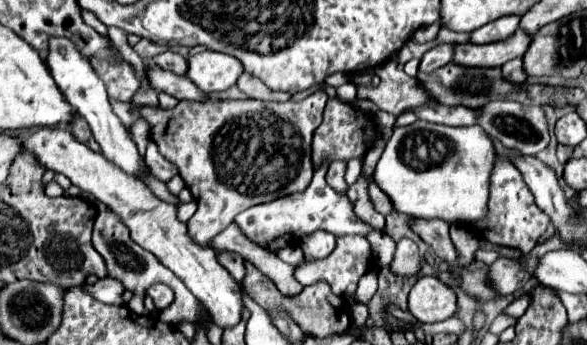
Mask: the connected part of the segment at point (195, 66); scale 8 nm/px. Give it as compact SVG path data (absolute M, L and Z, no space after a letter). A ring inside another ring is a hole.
M203 51L199 55L187 57L189 69L187 77L203 91L225 91L237 83L243 73L243 65L235 61L235 57L215 51Z

